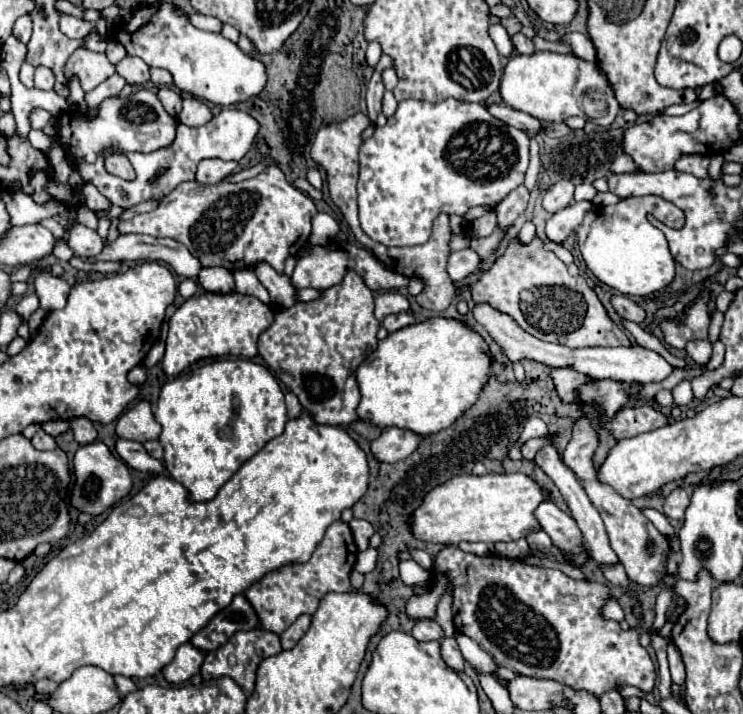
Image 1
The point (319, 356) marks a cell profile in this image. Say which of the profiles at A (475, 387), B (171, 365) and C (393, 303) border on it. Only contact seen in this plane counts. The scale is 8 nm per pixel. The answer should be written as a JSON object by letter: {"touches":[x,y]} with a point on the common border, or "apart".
{"A":{"touches":[356,380]},"B":{"touches":[264,330]},"C":{"touches":[374,313]}}

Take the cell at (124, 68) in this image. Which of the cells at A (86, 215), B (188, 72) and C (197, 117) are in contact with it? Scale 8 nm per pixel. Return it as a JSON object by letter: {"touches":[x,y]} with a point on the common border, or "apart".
{"A":"apart","B":{"touches":[140,59]},"C":"apart"}

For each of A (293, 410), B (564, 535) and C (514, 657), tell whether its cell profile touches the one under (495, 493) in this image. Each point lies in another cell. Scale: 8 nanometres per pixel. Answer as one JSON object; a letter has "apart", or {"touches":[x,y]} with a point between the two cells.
{"A":"apart","B":{"touches":[535,509]},"C":{"touches":[448,544]}}

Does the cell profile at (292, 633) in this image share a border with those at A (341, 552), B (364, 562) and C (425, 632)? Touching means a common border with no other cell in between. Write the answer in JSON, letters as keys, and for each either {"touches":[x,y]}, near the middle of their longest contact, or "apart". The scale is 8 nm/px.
{"A":{"touches":[294,621]},"B":"apart","C":"apart"}

